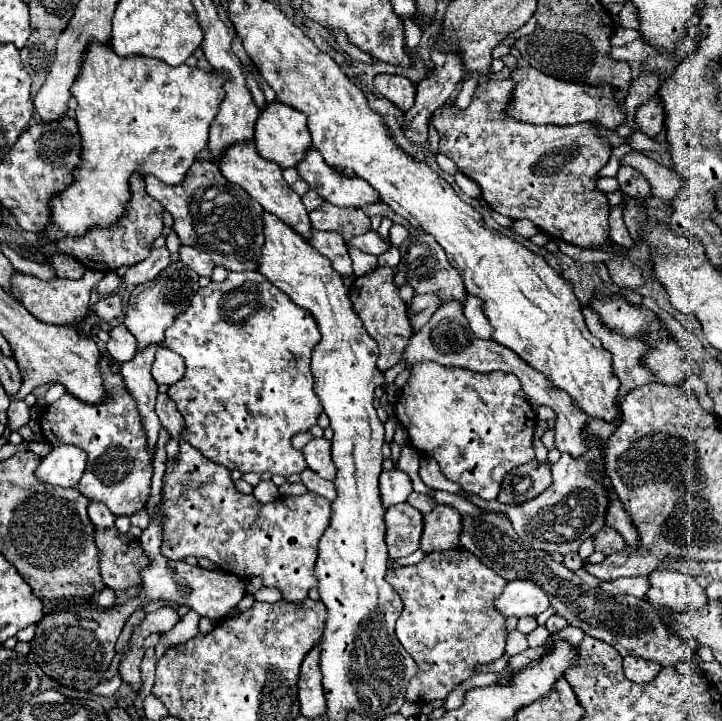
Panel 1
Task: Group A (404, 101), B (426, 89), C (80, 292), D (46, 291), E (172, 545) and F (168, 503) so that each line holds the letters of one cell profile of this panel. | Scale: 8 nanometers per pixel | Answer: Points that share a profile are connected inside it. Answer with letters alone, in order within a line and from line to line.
A
B
C D
E F

